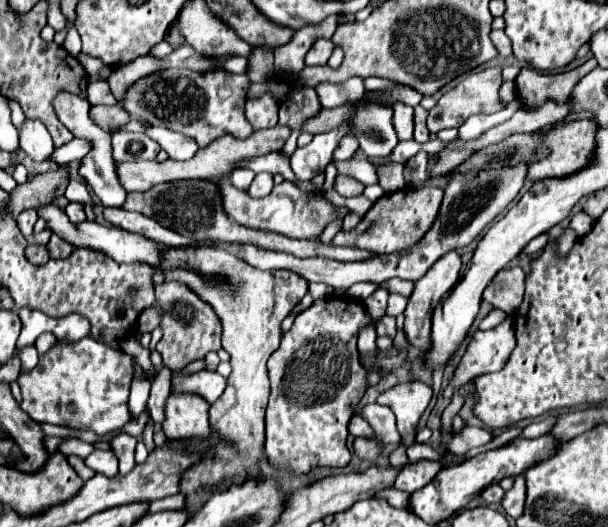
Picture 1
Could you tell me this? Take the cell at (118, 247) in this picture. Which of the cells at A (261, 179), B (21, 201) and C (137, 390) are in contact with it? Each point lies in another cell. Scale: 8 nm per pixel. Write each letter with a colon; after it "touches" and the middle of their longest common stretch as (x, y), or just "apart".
A: apart
B: touches (44, 205)
C: apart

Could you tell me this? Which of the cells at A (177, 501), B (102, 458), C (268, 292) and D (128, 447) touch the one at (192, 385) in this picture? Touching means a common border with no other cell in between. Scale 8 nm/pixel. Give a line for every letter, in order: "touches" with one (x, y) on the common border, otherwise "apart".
A: apart
B: apart
C: touches (221, 393)
D: apart

